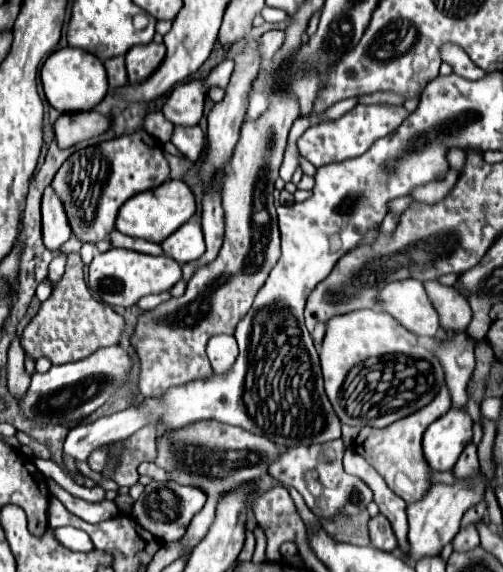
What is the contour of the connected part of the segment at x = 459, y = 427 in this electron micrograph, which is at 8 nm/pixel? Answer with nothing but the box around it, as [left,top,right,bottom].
[423,409,471,471]

